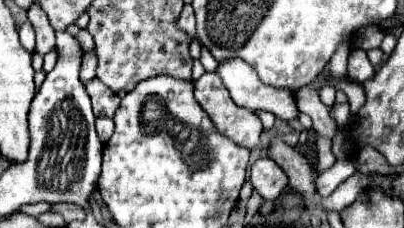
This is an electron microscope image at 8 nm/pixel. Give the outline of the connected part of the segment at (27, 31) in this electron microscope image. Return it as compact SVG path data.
M26 21L22 27L20 27L20 41L22 45L32 53L34 51L34 29L30 25L30 21Z

